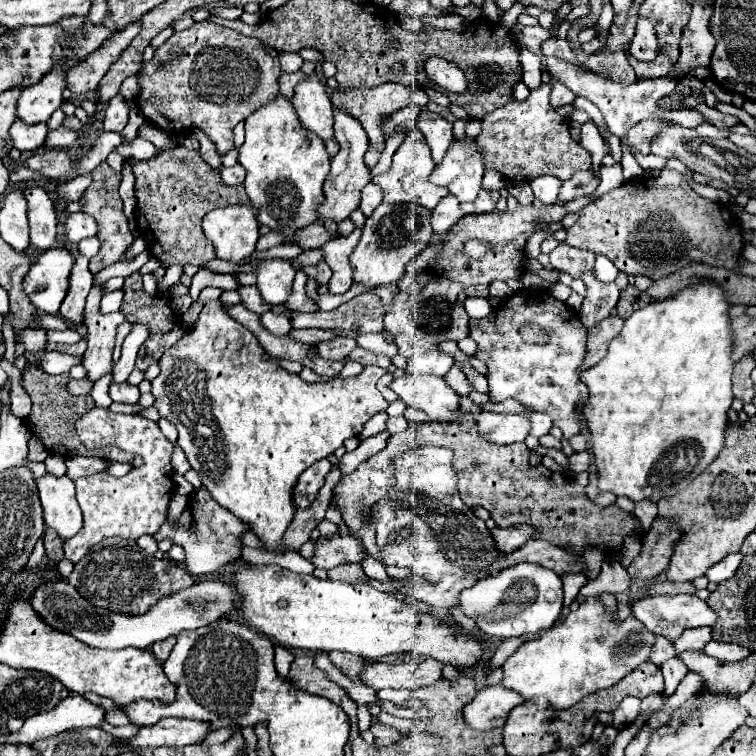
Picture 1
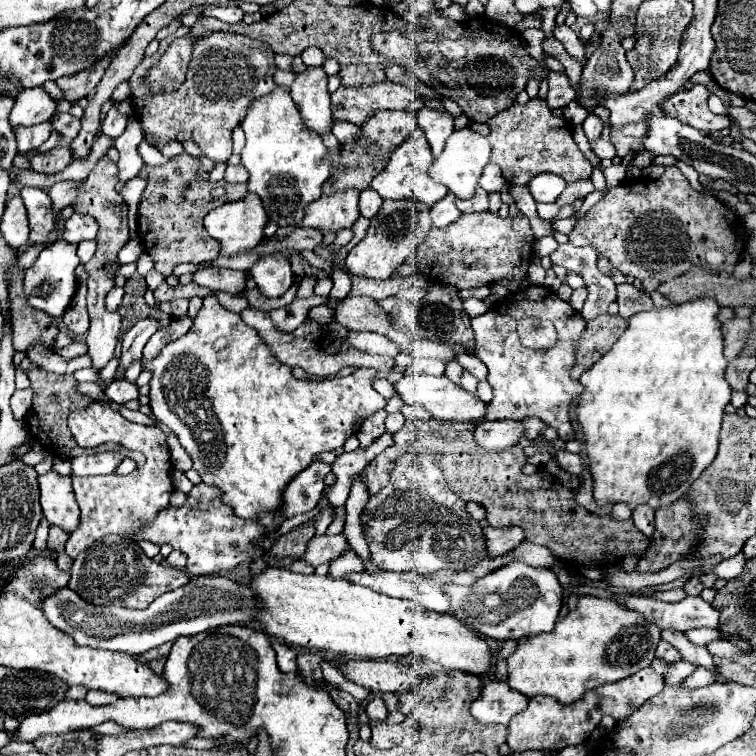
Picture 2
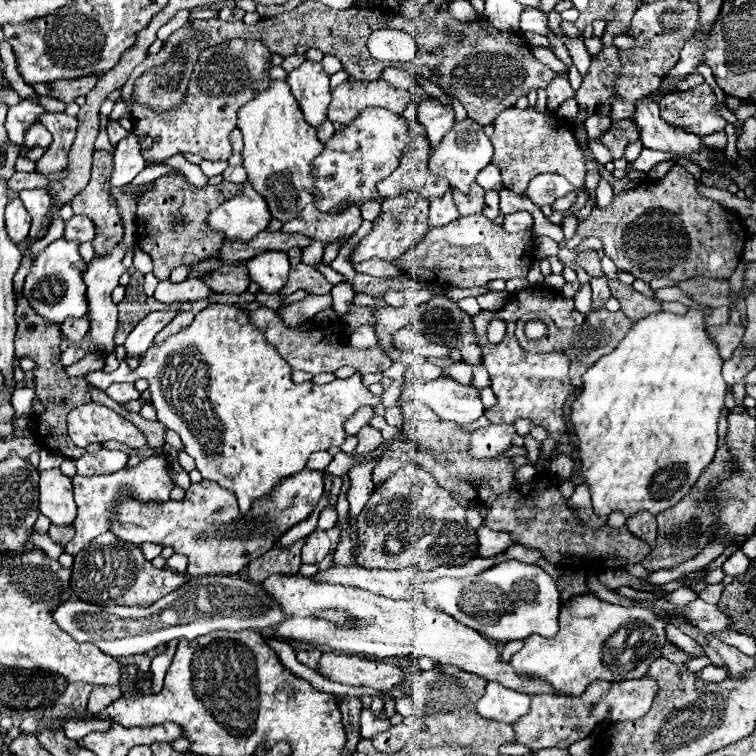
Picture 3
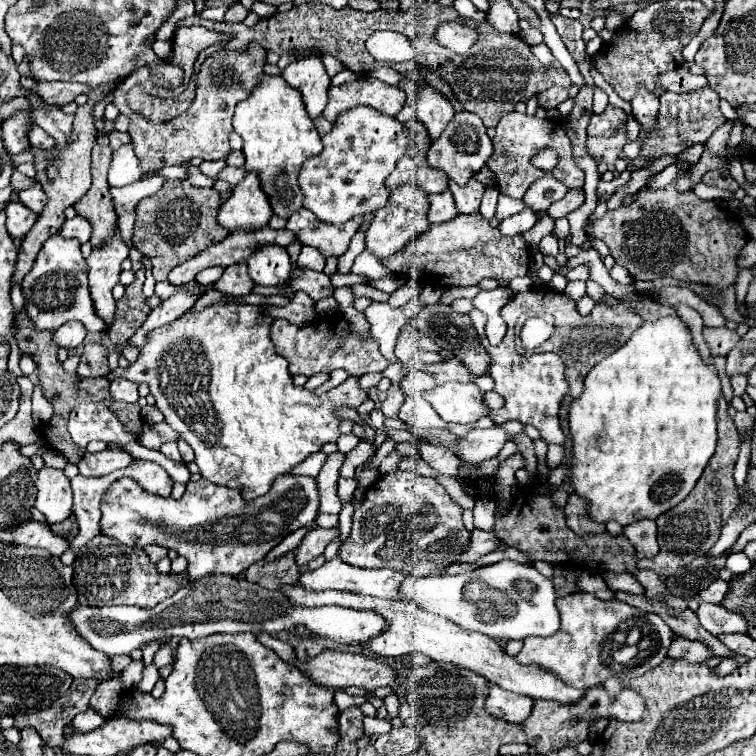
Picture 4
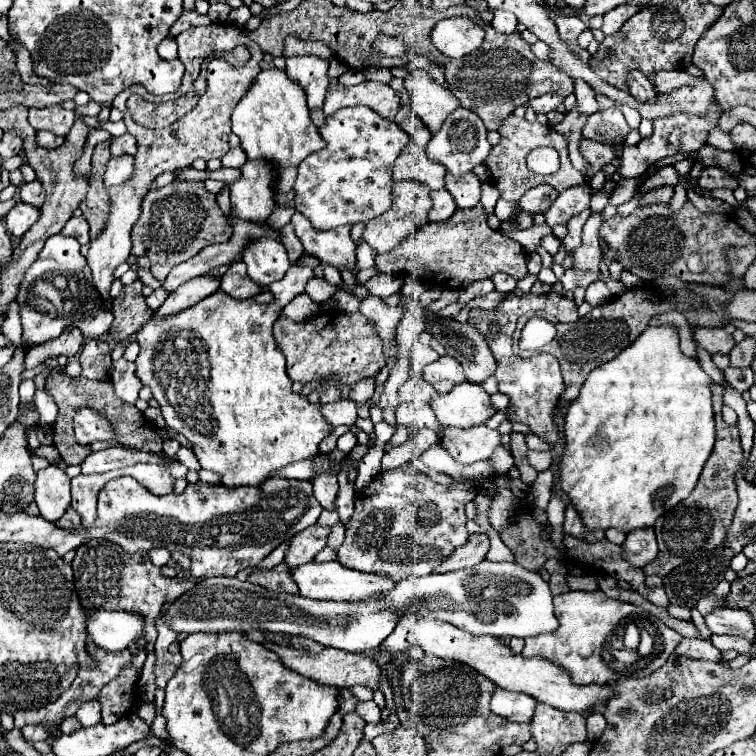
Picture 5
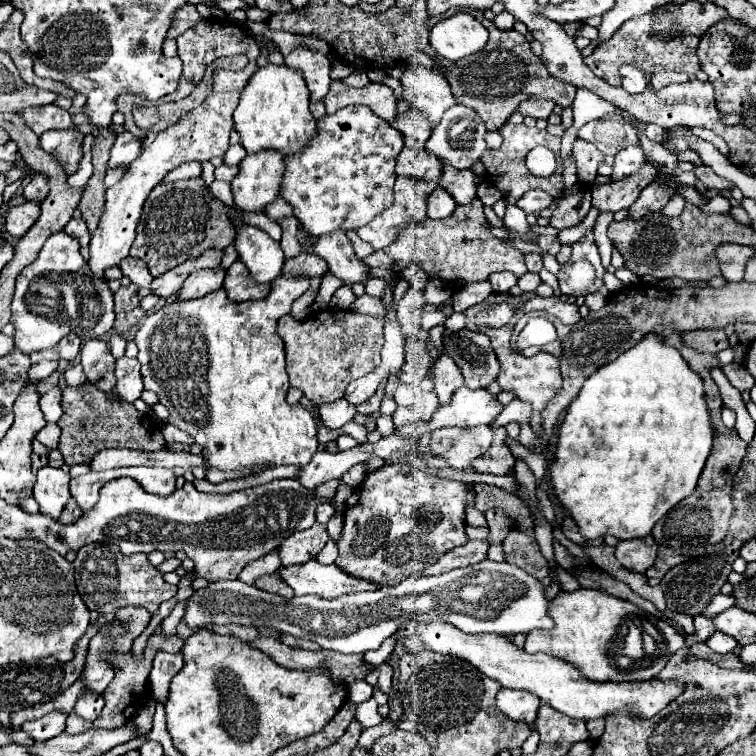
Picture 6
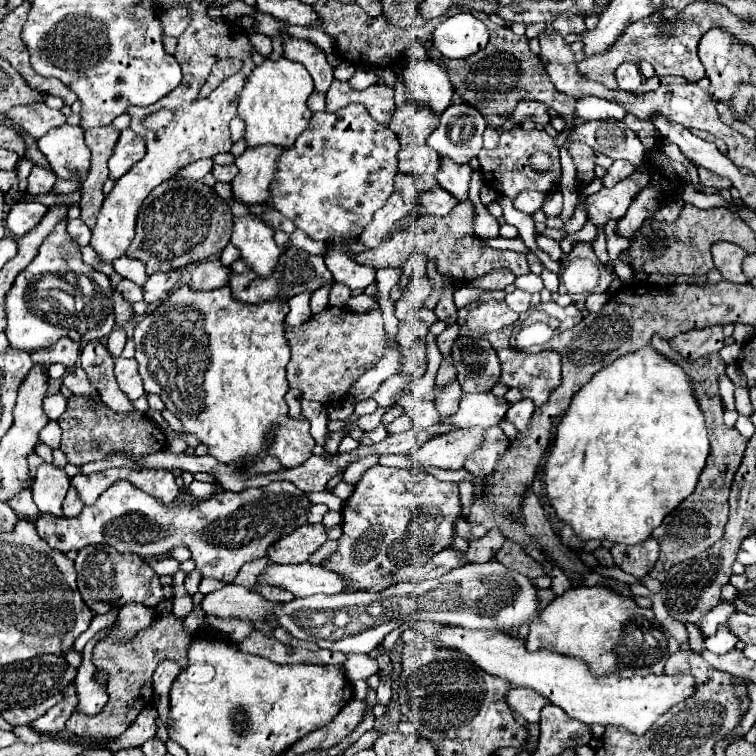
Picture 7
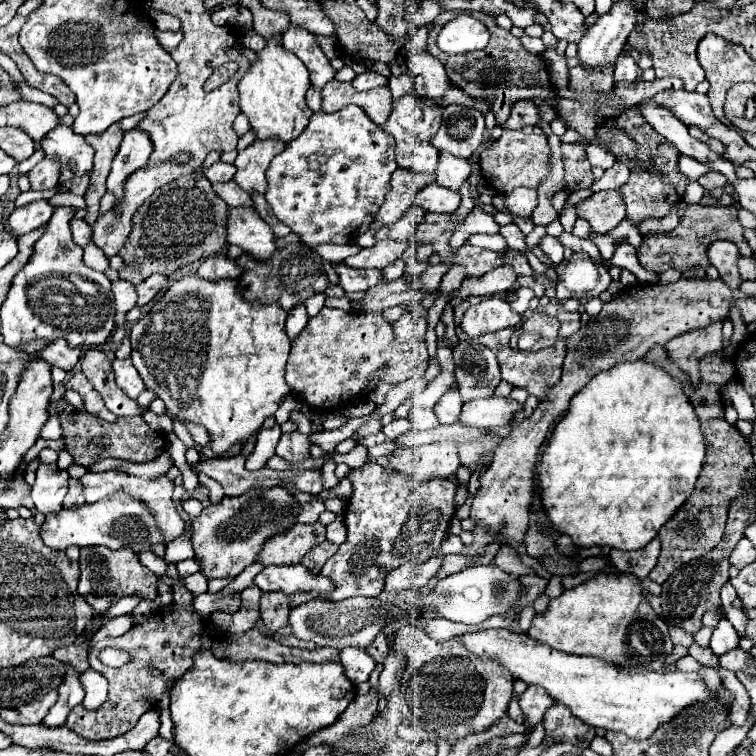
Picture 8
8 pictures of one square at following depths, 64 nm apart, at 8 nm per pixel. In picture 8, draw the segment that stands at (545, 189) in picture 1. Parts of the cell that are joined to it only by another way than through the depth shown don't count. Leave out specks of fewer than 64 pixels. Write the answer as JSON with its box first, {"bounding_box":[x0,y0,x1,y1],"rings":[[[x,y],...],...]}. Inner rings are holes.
{"bounding_box":[506,188,538,216],"rings":[[[516,188],[514,192],[510,192],[506,196],[506,208],[512,214],[518,216],[532,216],[534,208],[538,206],[538,192],[530,190],[530,188]]]}

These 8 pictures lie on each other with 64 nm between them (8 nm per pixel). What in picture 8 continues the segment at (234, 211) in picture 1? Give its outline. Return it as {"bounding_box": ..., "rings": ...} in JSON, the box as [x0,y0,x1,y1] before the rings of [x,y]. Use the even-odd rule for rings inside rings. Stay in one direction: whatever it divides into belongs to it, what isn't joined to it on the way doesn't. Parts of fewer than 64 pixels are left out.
{"bounding_box":[234,140,284,196],"rings":[[[254,140],[246,150],[238,152],[238,158],[234,162],[234,166],[238,168],[234,182],[250,196],[262,194],[268,186],[266,170],[272,158],[282,150],[284,150],[284,142],[280,140],[264,140],[264,142]]]}

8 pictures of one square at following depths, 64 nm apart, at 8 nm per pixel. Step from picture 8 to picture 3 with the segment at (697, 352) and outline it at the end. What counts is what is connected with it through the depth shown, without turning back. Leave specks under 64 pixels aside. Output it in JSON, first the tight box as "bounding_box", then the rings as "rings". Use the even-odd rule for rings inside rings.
{"bounding_box":[710,324,744,360],"rings":[[[722,324],[722,326],[712,326],[710,328],[710,334],[714,336],[714,340],[718,342],[718,350],[720,350],[720,356],[724,360],[730,360],[734,350],[740,346],[742,342],[742,336],[744,336],[744,326],[742,324]]]}

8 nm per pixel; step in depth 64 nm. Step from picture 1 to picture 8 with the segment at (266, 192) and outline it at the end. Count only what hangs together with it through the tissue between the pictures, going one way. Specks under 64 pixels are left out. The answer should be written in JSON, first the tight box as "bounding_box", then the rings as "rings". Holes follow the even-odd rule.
{"bounding_box":[238,40,312,144],"rings":[[[268,40],[266,48],[258,52],[258,56],[258,62],[252,64],[238,84],[240,112],[248,116],[256,140],[276,138],[288,144],[302,134],[312,116],[312,110],[304,100],[308,88],[312,86],[310,72],[306,72],[306,66],[292,52],[286,52],[278,40]]]}

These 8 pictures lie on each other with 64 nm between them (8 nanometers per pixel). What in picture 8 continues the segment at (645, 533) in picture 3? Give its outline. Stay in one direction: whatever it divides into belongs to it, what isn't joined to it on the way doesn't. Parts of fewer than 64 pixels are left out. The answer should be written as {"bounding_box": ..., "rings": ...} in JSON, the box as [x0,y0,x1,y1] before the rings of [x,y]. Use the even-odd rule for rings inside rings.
{"bounding_box":[610,538,660,578],"rings":[[[654,538],[640,550],[632,550],[632,552],[620,550],[620,548],[610,550],[612,564],[620,572],[634,574],[636,578],[646,578],[652,572],[652,568],[656,566],[658,556],[660,556],[660,540],[658,538]]]}

